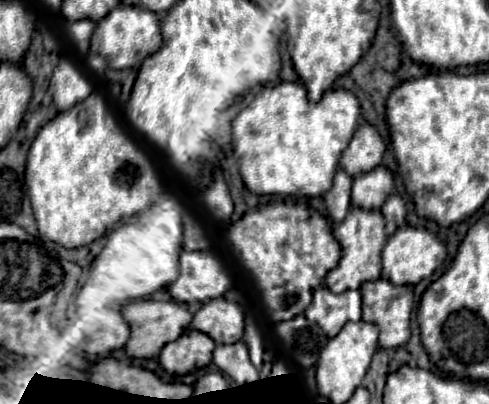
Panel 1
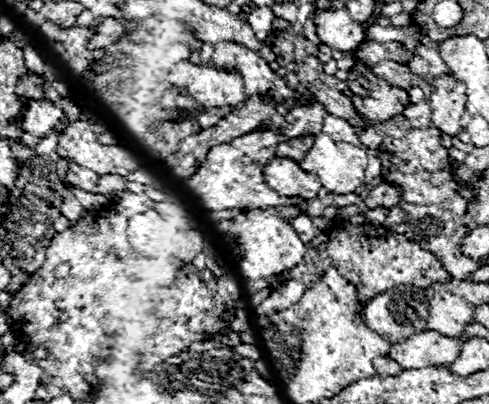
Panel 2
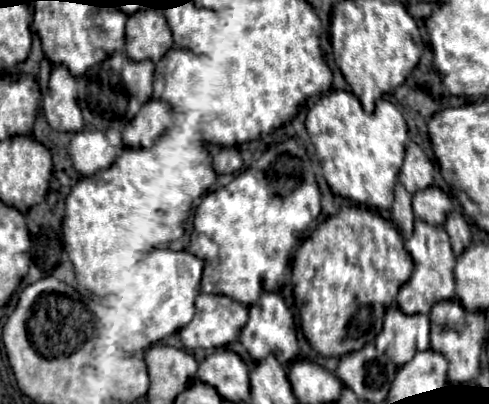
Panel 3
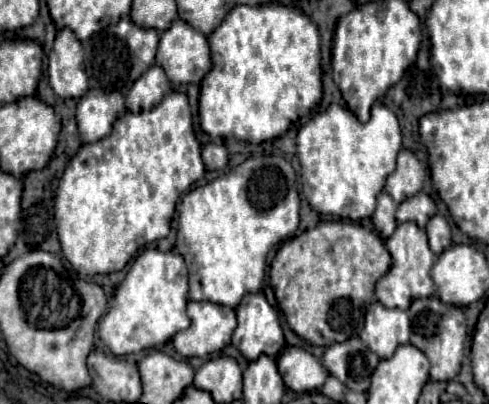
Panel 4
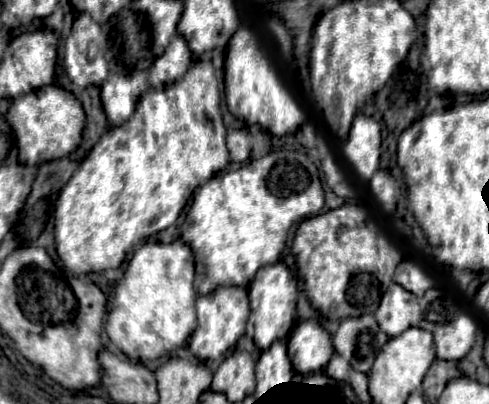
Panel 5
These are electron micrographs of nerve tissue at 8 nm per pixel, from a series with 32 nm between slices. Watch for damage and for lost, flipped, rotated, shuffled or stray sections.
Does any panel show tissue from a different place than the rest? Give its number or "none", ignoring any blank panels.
2

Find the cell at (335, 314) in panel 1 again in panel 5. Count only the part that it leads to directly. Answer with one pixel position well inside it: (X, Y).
(398, 310)

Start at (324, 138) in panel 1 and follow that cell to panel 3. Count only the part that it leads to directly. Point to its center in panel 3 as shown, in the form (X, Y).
(357, 152)

